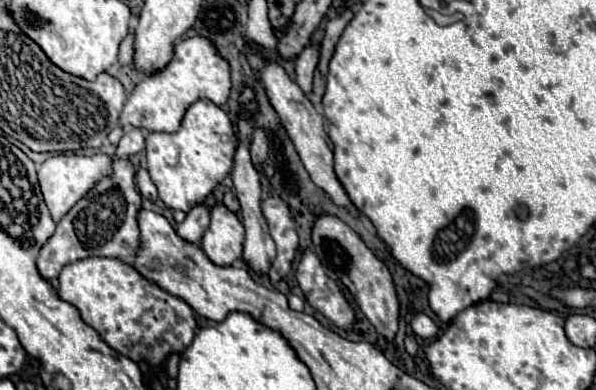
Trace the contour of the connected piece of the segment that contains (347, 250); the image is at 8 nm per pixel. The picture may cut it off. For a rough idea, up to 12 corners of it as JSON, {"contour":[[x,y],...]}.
{"contour":[[315,217],[323,265],[393,341],[399,301],[385,263],[341,219]]}

